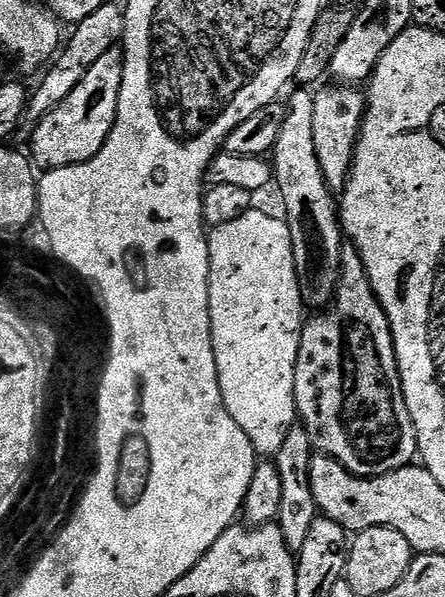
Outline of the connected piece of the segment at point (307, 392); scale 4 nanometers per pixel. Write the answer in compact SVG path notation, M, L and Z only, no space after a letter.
M345 246L344 252L340 254L340 284L336 290L336 297L332 306L327 308L323 313L313 315L316 316L313 319L311 316L305 322L300 334L298 361L294 369L294 397L296 398L298 423L299 426L306 429L313 452L326 455L330 459L337 459L351 475L362 479L376 479L379 475L388 475L392 471L397 471L403 467L413 466L414 460L418 455L416 449L416 430L414 429L414 421L410 417L410 409L406 409L406 397L404 396L402 381L400 380L400 370L398 369L398 361L396 360L396 346L392 340L392 330L388 324L386 313L380 307L380 302L372 288L372 279L366 273L366 269L362 265L360 255L357 253L355 246Z

